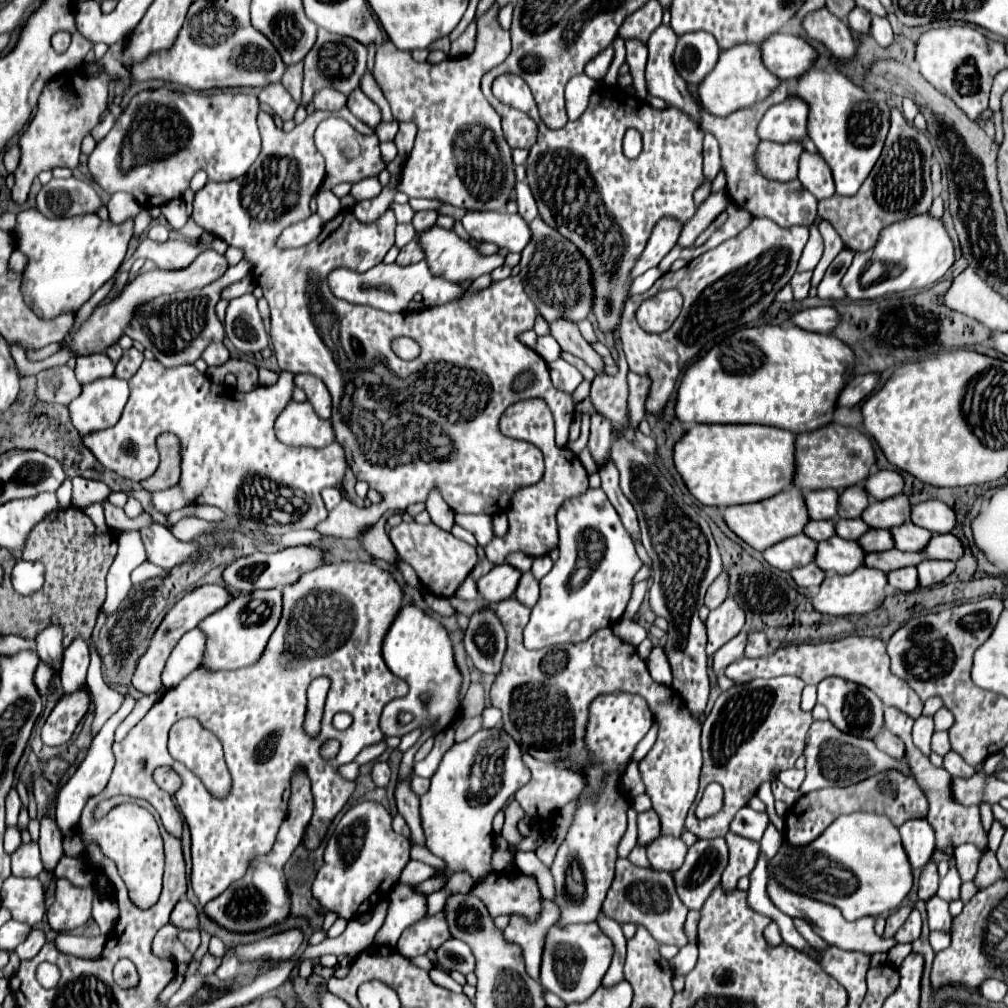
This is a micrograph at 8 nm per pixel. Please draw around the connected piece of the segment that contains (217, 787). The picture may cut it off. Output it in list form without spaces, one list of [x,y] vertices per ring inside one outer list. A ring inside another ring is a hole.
[[[181,719],[171,727],[169,753],[177,761],[181,761],[189,771],[193,771],[209,787],[209,791],[213,791],[213,795],[221,797],[221,795],[229,793],[229,781],[231,779],[229,779],[229,771],[225,767],[223,747],[213,733],[209,733],[207,729],[201,727],[201,723],[197,719]]]

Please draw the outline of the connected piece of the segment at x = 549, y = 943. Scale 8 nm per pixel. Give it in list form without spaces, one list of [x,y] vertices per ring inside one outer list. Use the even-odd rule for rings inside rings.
[[[555,923],[545,937],[543,961],[541,961],[541,985],[559,995],[567,1003],[585,1001],[591,997],[603,981],[613,957],[611,939],[597,927],[597,923],[573,923],[561,927]]]

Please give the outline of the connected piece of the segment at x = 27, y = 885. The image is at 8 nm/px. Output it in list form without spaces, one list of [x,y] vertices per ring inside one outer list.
[[[13,875],[3,883],[1,891],[1,903],[13,913],[13,919],[25,921],[31,927],[39,925],[45,915],[45,895],[43,895],[43,885],[39,879],[15,879]]]

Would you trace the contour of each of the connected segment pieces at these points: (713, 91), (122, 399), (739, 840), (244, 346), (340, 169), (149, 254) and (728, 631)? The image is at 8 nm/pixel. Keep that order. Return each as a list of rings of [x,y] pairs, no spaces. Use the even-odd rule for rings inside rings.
[[[745,43],[745,45],[737,45],[719,53],[717,65],[697,85],[697,97],[699,97],[699,105],[705,111],[717,117],[727,117],[737,109],[749,107],[765,99],[765,95],[769,95],[769,91],[773,91],[777,83],[779,79],[773,73],[769,73],[769,69],[765,69],[765,65],[761,63],[759,47]]]
[[[111,375],[83,385],[81,395],[75,397],[67,409],[75,429],[81,435],[87,435],[89,431],[99,431],[117,423],[127,399],[127,381]]]
[[[729,831],[725,839],[729,843],[729,867],[725,869],[721,887],[725,891],[735,891],[737,881],[741,877],[747,877],[753,871],[759,857],[759,843],[745,839],[741,835],[735,835],[733,831]]]
[[[247,293],[229,303],[225,333],[231,343],[243,353],[257,353],[269,345],[269,333],[265,331],[253,293]]]
[[[331,117],[325,119],[315,131],[315,143],[327,161],[327,175],[325,175],[321,189],[331,189],[337,183],[357,183],[365,177],[375,177],[385,169],[385,161],[379,151],[377,135],[363,137],[343,119],[333,122]]]
[[[215,237],[211,243],[197,243],[197,245],[189,245],[185,241],[165,241],[165,243],[155,243],[151,239],[145,239],[139,249],[135,251],[129,260],[124,260],[121,267],[117,270],[119,272],[129,272],[132,264],[138,258],[151,259],[159,269],[165,271],[179,271],[189,267],[197,255],[201,255],[207,249],[213,249],[217,253],[225,253],[227,251],[227,243],[219,237]]]
[[[727,597],[721,607],[713,609],[705,621],[707,629],[707,655],[711,657],[719,647],[731,641],[745,625],[745,613],[733,597]]]

